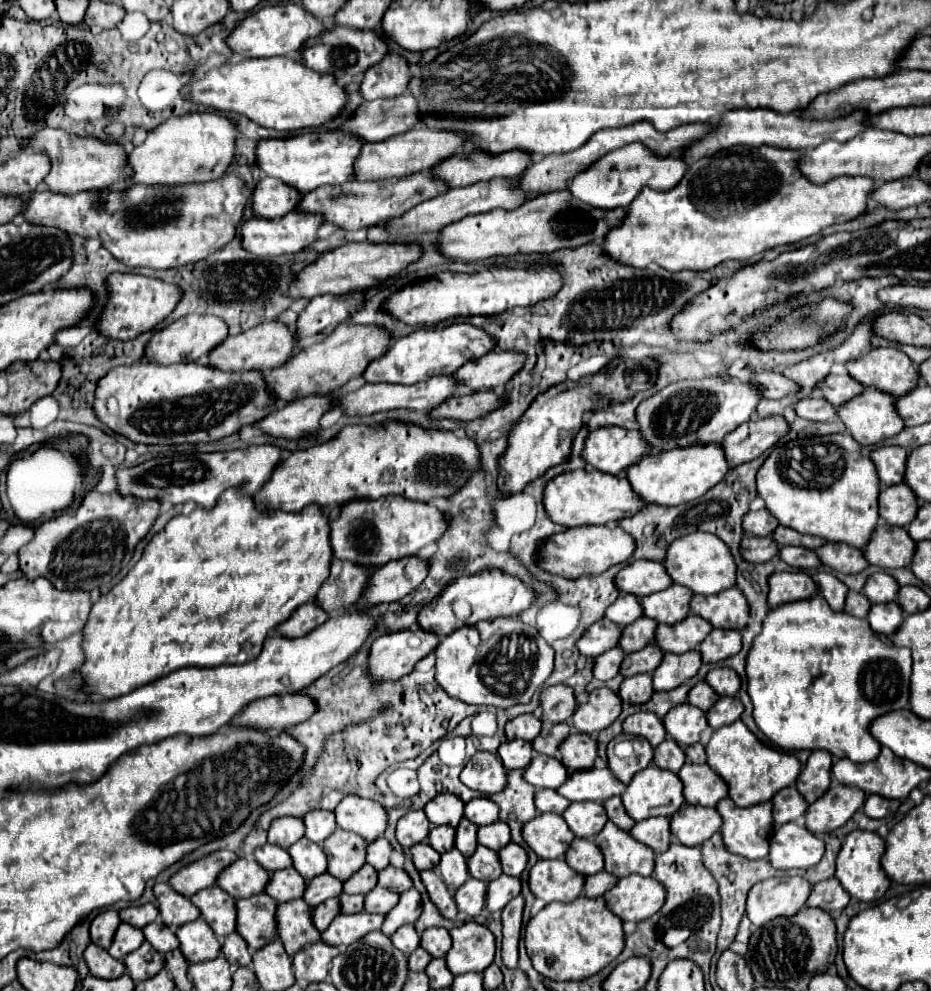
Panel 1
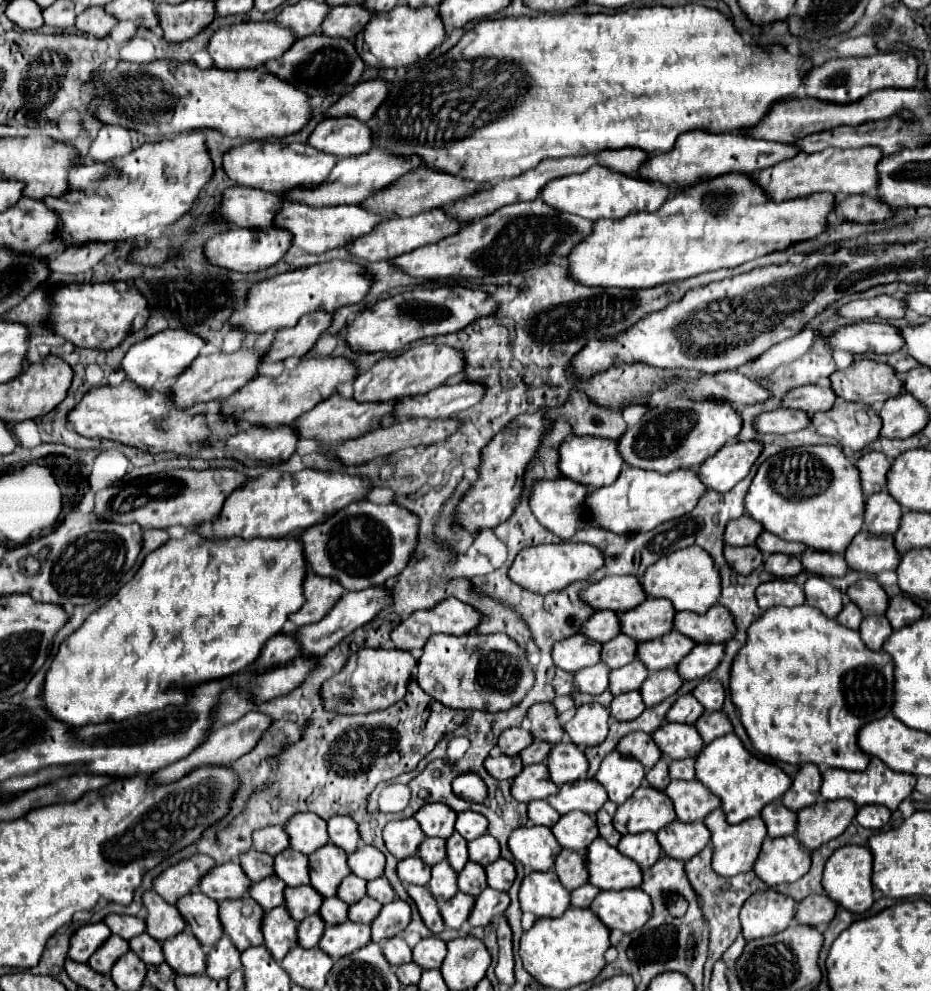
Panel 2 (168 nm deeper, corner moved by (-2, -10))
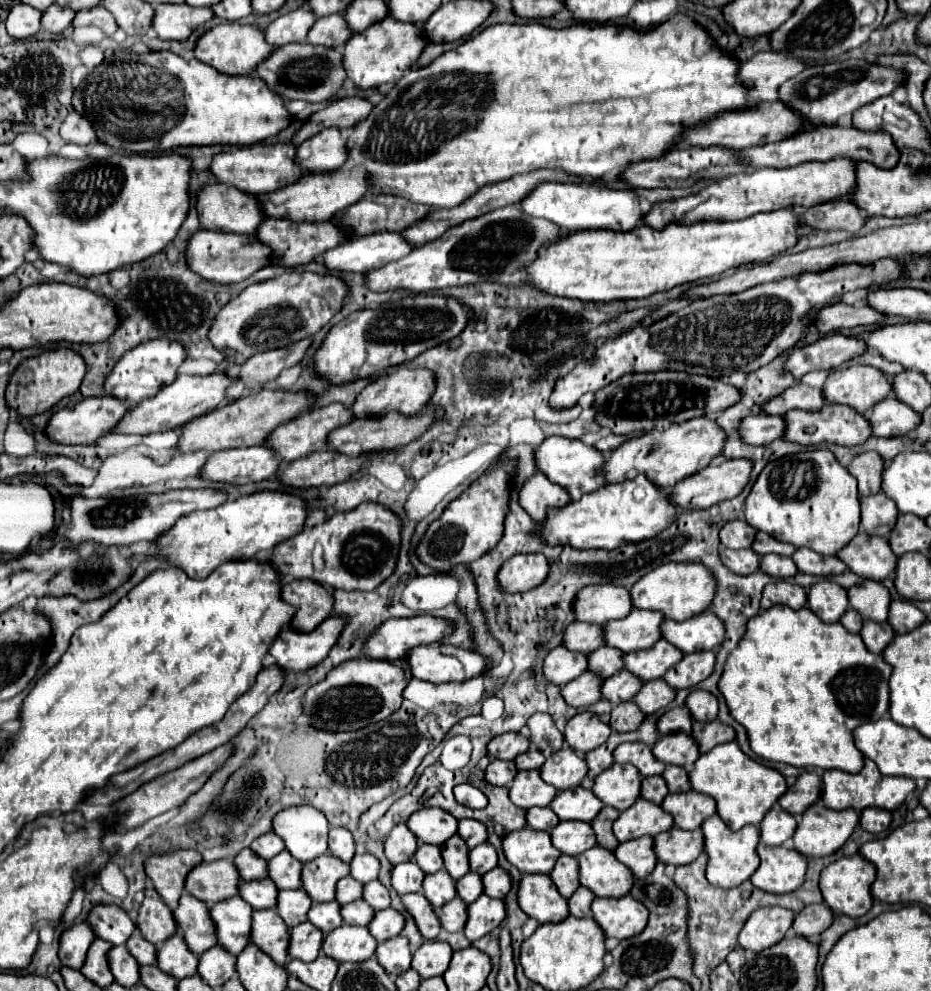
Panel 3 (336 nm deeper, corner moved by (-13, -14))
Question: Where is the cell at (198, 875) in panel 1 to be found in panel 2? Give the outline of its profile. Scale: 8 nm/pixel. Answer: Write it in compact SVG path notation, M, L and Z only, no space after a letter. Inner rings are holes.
M195 853L157 875L153 879L153 889L161 895L163 901L175 905L179 897L191 893L191 889L199 885L201 875L205 875L211 867L215 867L215 861L209 855Z

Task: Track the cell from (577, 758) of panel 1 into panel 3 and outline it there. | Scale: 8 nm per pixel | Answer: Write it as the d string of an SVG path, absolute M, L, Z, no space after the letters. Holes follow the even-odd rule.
M564 747L546 759L540 775L558 791L572 789L578 787L586 777L586 761L576 751L570 751L570 747Z

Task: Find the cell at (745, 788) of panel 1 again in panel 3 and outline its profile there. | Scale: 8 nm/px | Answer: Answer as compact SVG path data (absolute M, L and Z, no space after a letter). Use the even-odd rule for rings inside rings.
M736 741L722 743L714 747L714 751L700 755L694 763L694 771L690 773L690 783L694 791L706 793L716 799L718 815L732 831L738 831L748 823L760 825L764 815L784 795L788 787L782 773L750 759L746 753L742 753Z

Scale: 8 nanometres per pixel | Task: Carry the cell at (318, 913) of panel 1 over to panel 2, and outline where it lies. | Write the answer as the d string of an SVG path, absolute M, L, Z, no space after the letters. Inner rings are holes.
M309 915L307 919L303 919L297 925L297 945L303 949L313 949L317 947L321 935L325 931L325 923L323 919L319 919L319 915Z

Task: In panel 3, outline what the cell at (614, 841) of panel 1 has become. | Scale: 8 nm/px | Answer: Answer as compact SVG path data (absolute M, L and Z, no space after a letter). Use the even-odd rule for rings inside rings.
M592 847L580 859L580 883L596 897L624 897L634 887L634 873L604 847Z

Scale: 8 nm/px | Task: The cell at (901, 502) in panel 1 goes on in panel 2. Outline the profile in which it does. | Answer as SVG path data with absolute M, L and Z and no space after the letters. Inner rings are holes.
M881 491L865 499L863 519L863 529L873 535L893 535L901 519L901 507L891 499L891 495L887 495L887 491Z

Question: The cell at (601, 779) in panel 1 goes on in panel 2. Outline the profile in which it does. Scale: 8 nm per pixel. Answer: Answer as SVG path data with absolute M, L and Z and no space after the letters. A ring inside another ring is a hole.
M579 779L575 783L561 785L559 791L547 801L561 815L573 809L595 815L595 811L599 811L599 807L603 807L603 803L607 801L607 793L599 789L599 785L595 785L595 779Z

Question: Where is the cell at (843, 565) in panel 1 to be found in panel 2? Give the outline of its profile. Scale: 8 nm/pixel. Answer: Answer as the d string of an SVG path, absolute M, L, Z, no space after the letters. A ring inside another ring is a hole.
M805 549L799 559L801 559L801 565L805 567L805 571L819 575L819 577L823 577L823 575L843 577L849 569L843 555L839 555L839 553L823 553L823 551Z

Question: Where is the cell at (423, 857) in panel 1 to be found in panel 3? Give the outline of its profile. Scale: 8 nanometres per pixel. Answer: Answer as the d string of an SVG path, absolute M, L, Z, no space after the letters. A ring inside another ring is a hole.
M400 863L394 867L392 871L392 885L400 895L406 893L420 893L422 891L422 879L424 879L424 871L414 863Z

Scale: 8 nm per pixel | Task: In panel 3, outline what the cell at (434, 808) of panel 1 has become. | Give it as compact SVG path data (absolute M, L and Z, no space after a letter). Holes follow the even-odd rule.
M418 809L406 823L422 843L442 845L458 831L458 819L442 809Z

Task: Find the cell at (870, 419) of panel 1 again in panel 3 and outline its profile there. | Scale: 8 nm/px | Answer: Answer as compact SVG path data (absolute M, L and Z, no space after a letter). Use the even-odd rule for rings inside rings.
M824 405L822 411L788 411L784 415L786 419L786 441L796 441L804 445L818 445L818 443L834 443L834 445L862 445L866 443L874 433L870 431L870 423L866 423L866 417L860 415L858 411L842 405Z

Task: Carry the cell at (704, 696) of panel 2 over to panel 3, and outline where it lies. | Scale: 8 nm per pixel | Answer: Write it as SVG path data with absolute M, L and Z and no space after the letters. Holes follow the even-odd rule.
M694 689L686 699L686 707L696 721L714 721L718 717L718 699L710 691Z

